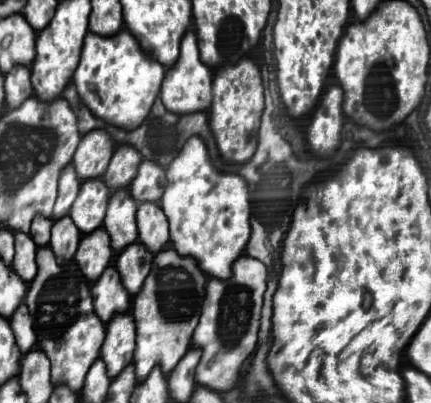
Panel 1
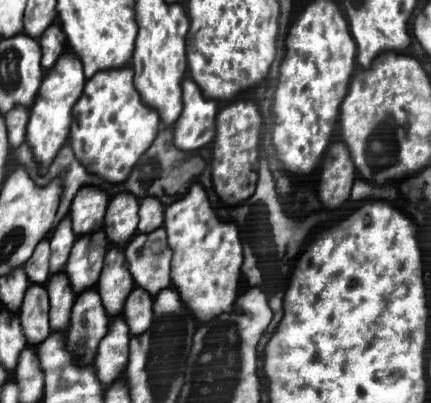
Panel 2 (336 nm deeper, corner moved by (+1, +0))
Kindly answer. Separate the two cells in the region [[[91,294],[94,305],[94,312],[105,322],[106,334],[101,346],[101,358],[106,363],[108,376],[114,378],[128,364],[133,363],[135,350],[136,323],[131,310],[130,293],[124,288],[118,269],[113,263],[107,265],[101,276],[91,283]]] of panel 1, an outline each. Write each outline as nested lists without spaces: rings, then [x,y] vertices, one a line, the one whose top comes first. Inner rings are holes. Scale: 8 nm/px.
[[[107,265],[101,276],[91,283],[94,312],[102,322],[108,323],[112,315],[131,309],[130,293],[124,288],[118,269]]]
[[[131,309],[112,315],[105,323],[106,334],[101,346],[101,358],[106,363],[108,376],[114,378],[128,364],[133,363],[136,323]]]

